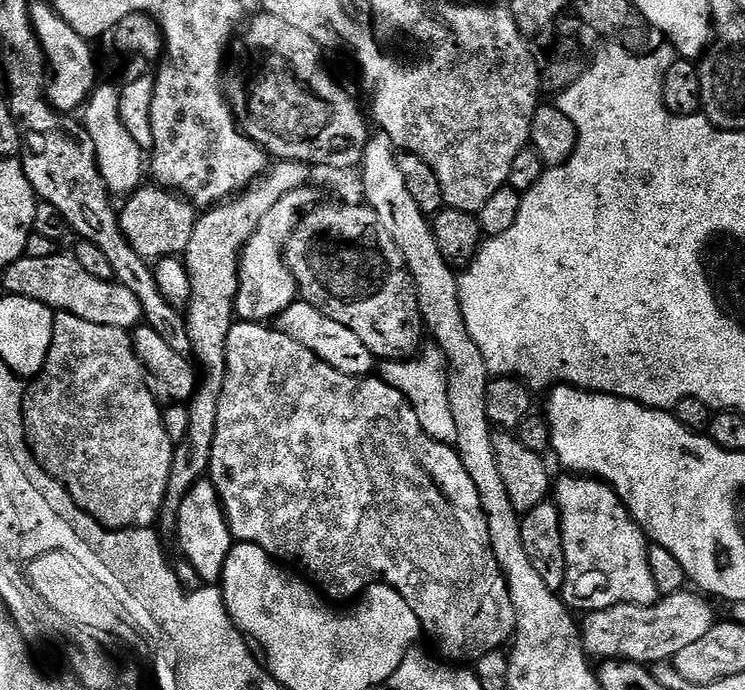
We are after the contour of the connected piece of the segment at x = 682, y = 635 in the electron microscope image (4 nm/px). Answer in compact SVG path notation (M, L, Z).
M683 590L661 597L654 604L622 603L587 613L580 624L586 653L606 662L625 660L645 666L675 659L687 646L708 634L716 623L710 602L699 593L693 593Z

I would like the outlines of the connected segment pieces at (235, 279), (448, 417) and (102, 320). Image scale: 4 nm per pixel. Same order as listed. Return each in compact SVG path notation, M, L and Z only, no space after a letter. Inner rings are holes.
M281 160L269 167L266 175L255 181L243 192L224 203L215 205L197 219L194 234L190 234L190 246L182 254L184 268L190 278L190 298L186 309L191 355L202 375L198 380L196 393L188 401L190 430L186 438L175 445L170 466L170 478L166 486L164 507L160 510L159 527L169 534L175 533L176 519L182 502L199 480L209 475L212 466L212 447L218 426L218 402L224 393L226 382L226 342L236 314L236 295L240 289L240 254L250 242L258 222L270 214L274 202L287 192L305 187L313 169L293 160ZM204 371L204 372L203 372ZM164 528L165 529L164 529Z
M428 346L415 358L381 363L378 368L378 376L410 401L413 410L418 414L418 422L422 426L422 430L426 430L426 434L430 438L443 444L455 445L458 429L454 426L454 414L448 412L446 365L439 348Z
M57 254L50 258L30 258L23 255L18 262L14 262L6 270L2 284L4 284L3 291L7 295L34 298L34 302L42 302L55 313L74 314L74 318L82 318L82 322L94 322L98 326L114 326L132 330L144 319L144 311L142 306L138 306L138 298L134 298L134 294L130 294L130 290L126 290L126 286L113 280L94 278L94 274L86 274L86 270L82 270L82 266L78 266L75 255L72 254L68 254L68 256Z

